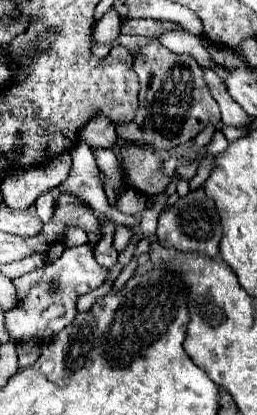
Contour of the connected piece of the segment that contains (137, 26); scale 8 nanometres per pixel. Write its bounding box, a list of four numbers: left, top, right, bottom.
[120,19,178,39]

